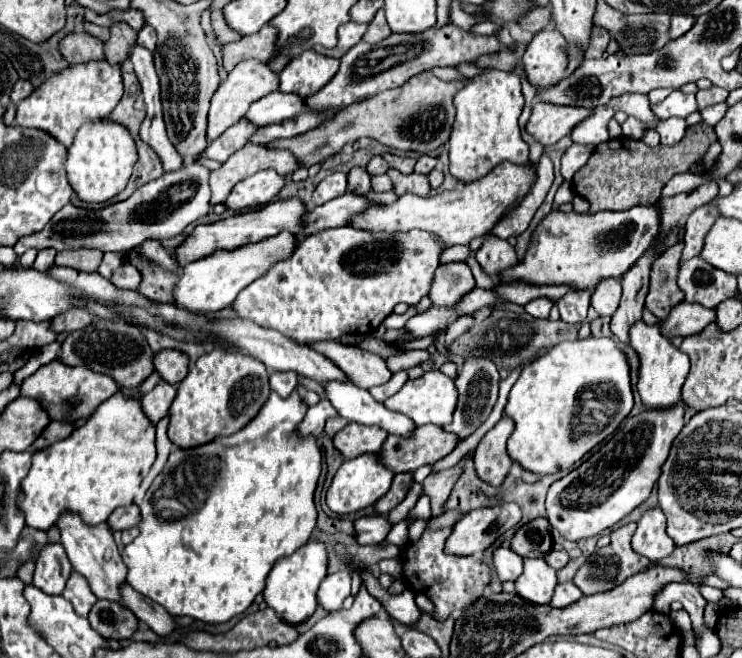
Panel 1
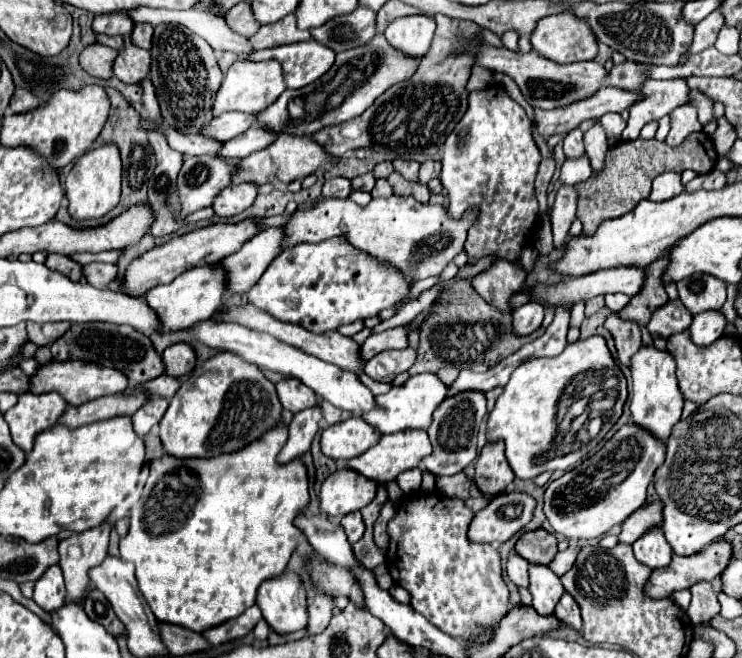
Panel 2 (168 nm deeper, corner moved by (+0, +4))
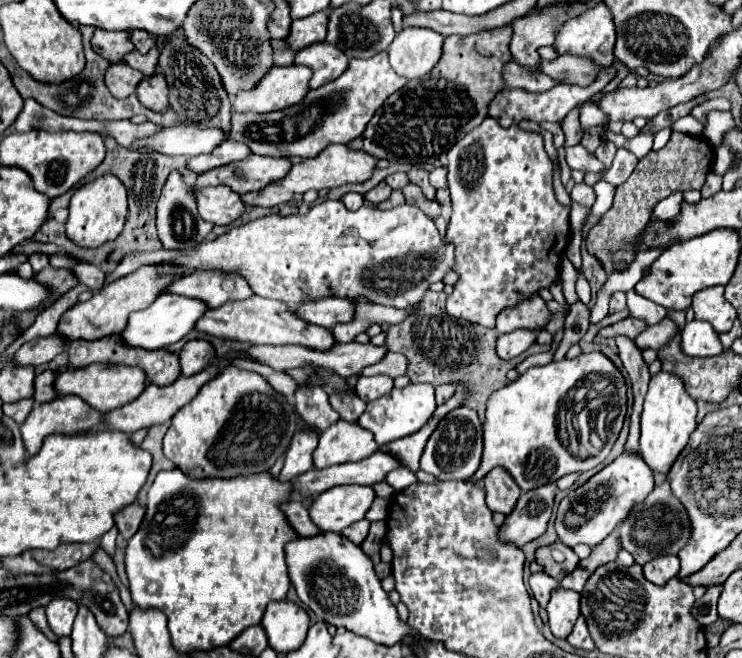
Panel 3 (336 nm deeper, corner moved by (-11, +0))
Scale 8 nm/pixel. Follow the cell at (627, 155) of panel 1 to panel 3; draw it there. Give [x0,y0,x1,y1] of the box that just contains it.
[586,131,714,275]

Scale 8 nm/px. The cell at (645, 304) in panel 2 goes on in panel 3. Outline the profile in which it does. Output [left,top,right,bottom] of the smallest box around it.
[598,317,646,339]

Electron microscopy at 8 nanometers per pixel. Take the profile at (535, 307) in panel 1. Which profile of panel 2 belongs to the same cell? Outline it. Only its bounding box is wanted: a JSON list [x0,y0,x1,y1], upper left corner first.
[513,303,543,335]

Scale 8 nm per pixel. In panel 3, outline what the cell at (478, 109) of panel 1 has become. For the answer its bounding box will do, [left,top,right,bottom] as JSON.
[444,117,570,327]

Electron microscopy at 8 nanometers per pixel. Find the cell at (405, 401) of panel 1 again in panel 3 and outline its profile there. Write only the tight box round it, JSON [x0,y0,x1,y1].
[358,383,436,445]

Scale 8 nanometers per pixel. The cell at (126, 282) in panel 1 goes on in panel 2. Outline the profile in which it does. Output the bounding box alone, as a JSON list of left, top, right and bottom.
[83,263,117,289]

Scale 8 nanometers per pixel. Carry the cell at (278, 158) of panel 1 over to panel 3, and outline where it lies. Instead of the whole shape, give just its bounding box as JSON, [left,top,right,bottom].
[242,145,378,207]

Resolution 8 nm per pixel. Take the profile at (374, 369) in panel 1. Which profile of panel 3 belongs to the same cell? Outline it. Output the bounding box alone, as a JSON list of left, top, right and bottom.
[196,297,334,349]

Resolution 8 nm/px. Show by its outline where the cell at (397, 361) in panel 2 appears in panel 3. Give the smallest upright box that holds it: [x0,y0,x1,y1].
[362,353,406,379]

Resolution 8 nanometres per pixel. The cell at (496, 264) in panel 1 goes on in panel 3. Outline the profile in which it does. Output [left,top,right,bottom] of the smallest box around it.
[496,295,552,333]

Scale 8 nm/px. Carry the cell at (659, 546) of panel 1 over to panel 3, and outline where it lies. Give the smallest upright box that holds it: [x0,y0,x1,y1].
[644,557,680,585]

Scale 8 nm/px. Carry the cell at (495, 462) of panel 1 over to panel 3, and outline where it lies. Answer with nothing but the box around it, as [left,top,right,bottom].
[484,469,520,513]

